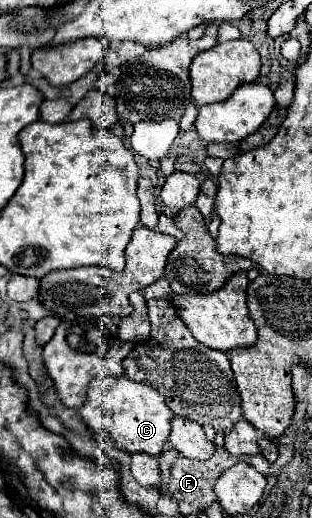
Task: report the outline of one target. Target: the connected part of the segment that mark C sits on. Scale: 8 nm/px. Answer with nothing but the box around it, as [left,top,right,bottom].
[77,376,173,456]

